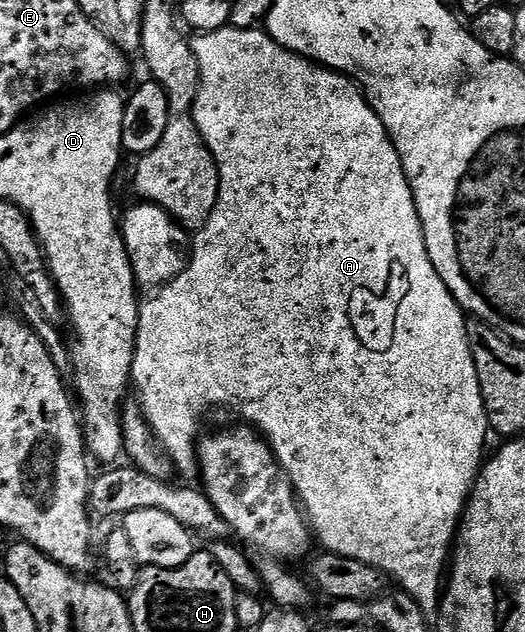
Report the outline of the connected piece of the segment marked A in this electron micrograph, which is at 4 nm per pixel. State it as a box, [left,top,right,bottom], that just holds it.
[131,26,491,616]

